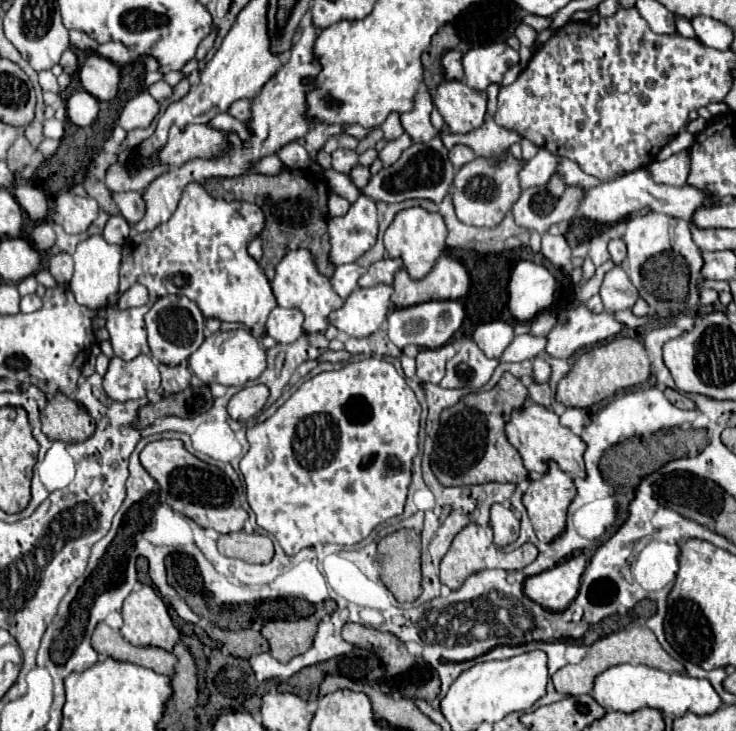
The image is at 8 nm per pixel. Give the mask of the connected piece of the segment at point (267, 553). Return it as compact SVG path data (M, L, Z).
M232 532L218 538L218 550L224 556L240 558L250 564L266 564L274 556L274 546L268 536Z

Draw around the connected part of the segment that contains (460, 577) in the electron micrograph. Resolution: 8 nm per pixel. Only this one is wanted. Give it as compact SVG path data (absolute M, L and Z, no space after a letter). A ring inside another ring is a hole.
M468 524L466 528L462 528L456 534L450 550L442 558L440 582L444 586L448 586L450 590L458 590L464 584L464 580L470 578L472 574L478 574L478 572L490 570L490 568L502 568L502 570L508 570L508 572L516 572L516 570L522 570L528 564L532 564L536 560L536 556L538 556L538 548L534 544L524 544L514 552L504 552L502 548L494 546L490 526L484 528L484 526L478 526L478 524Z

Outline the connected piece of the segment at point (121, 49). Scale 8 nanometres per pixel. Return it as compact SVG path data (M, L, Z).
M108 42L108 44L102 44L96 52L98 52L100 56L106 56L108 60L114 60L114 64L118 64L118 66L132 62L130 50L128 50L124 44L120 44L120 42Z

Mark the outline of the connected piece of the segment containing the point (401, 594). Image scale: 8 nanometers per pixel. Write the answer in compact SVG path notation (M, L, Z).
M402 528L378 542L380 578L398 602L412 602L422 594L420 534Z

